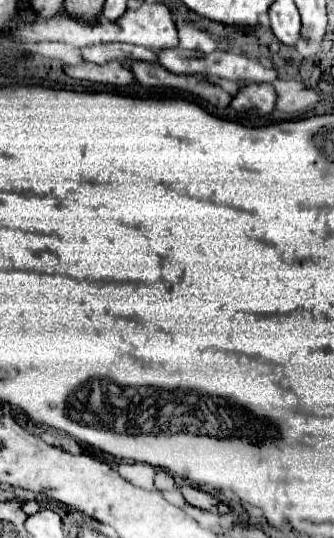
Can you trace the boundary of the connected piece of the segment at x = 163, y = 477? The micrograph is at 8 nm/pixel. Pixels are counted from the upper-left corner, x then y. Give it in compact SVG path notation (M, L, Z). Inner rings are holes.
M158 470L156 472L156 488L160 490L160 492L164 492L164 490L174 490L174 478L170 478L166 472L162 472L162 470Z

